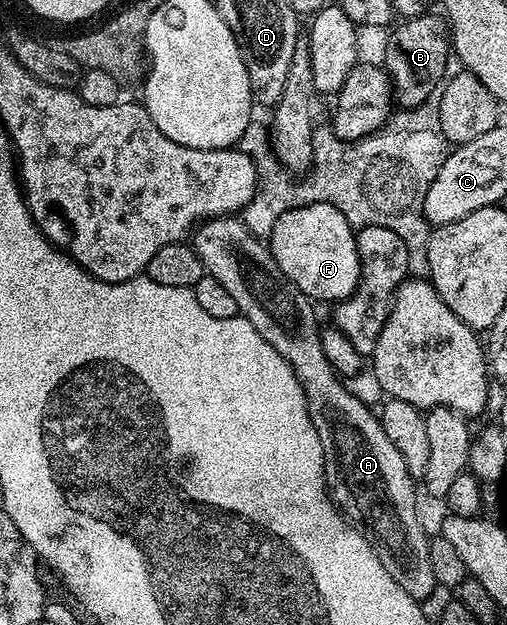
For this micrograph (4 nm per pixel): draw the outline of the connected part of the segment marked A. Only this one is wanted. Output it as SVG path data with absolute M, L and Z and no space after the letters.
M217 216L213 220L206 220L197 225L191 236L193 249L199 254L206 273L219 282L219 286L227 289L227 294L235 298L235 306L238 313L245 317L251 326L291 366L291 370L301 381L301 388L305 391L309 406L309 417L315 426L315 432L319 434L319 442L323 446L325 454L325 482L330 499L336 505L337 511L345 517L355 531L361 535L375 550L379 562L383 562L383 570L399 582L411 598L418 602L432 594L433 588L438 587L435 574L431 574L431 558L429 557L430 537L425 536L425 528L417 517L417 488L415 478L407 470L407 462L403 462L403 454L395 450L391 438L383 430L378 413L370 405L361 401L360 395L348 388L346 381L337 375L337 371L327 362L327 354L323 354L323 342L321 341L321 328L317 324L317 316L313 313L314 301L308 296L302 296L300 290L279 270L275 258L269 253L269 245L264 239L255 234L246 226L244 219L232 216Z

